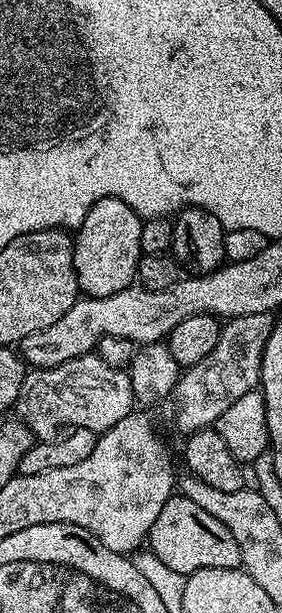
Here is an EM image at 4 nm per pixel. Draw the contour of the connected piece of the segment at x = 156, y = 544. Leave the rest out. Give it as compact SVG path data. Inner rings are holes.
M183 496L169 498L162 512L158 512L158 520L154 520L150 528L146 546L151 554L162 560L162 564L166 564L166 568L185 576L195 570L235 570L240 566L238 544L230 528L226 528L222 520L214 520L210 512L198 508L194 500Z

